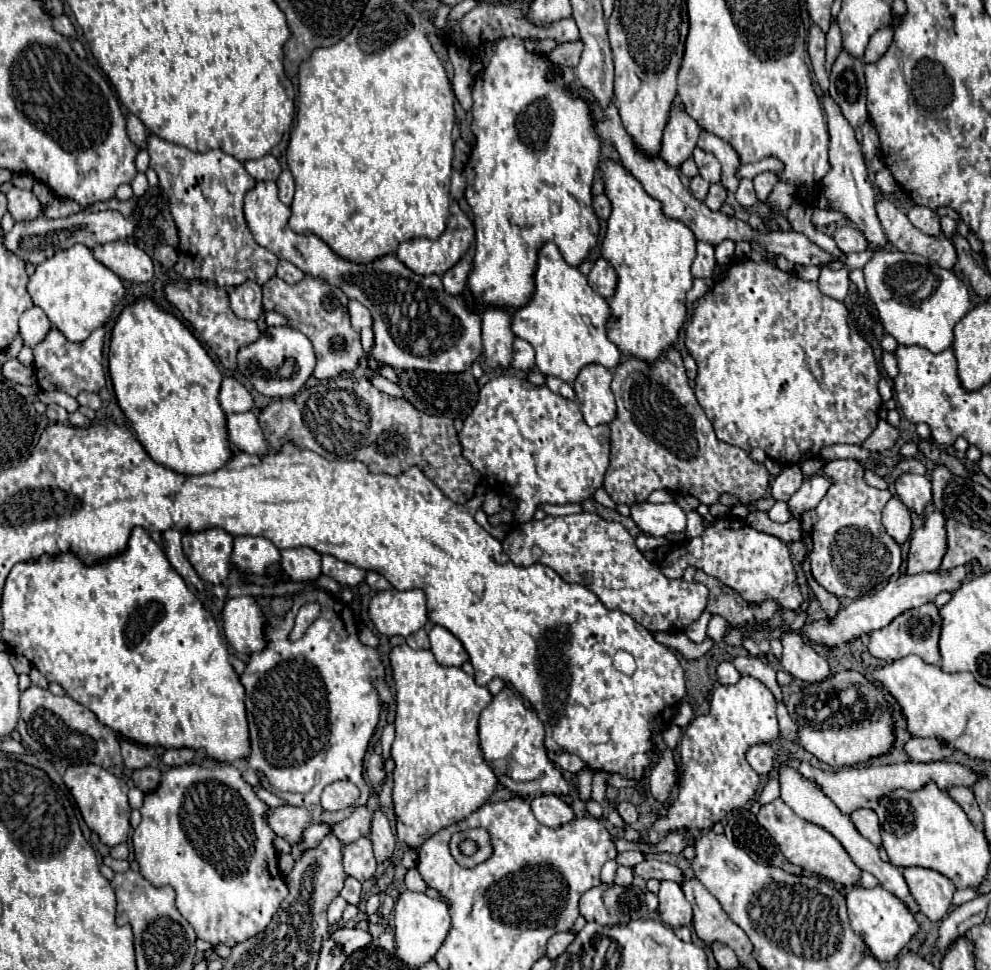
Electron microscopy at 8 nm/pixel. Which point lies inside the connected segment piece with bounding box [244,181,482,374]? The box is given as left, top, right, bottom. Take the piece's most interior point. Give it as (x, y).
(417, 326)

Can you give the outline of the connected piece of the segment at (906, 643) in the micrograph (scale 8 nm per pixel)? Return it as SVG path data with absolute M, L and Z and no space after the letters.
M924 604L920 608L912 608L912 610L902 612L898 618L894 618L882 630L874 630L874 634L870 634L868 650L872 656L886 660L886 662L894 662L894 660L904 658L908 654L916 654L924 662L938 664L940 662L940 650L938 650L940 628L942 628L942 618L938 614L938 606L936 604Z

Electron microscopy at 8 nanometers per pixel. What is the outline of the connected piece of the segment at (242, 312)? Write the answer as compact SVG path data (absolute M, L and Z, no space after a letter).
M244 282L230 292L230 308L238 318L258 320L262 314L262 292L256 282Z

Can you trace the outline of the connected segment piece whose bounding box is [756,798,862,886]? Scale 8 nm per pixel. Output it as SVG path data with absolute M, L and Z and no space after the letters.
M776 798L772 800L770 804L764 804L760 806L760 812L758 812L758 822L760 826L774 838L774 842L780 846L782 854L786 856L788 862L804 868L806 872L812 872L812 874L818 874L818 876L824 876L836 884L842 884L842 886L854 886L860 882L860 874L862 870L852 862L852 858L848 856L848 852L844 850L844 846L828 832L824 830L822 826L818 824L812 824L812 822L806 822L802 818L798 818L784 802L782 798Z

